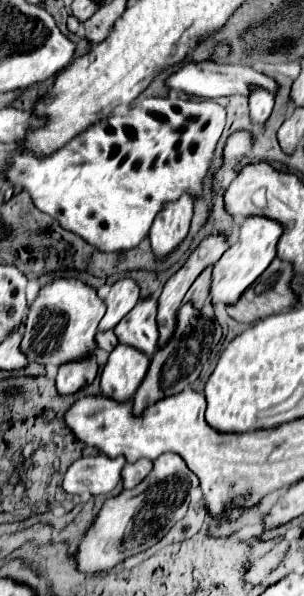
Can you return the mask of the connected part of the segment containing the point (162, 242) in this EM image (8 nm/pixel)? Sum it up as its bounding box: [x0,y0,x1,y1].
[150,194,194,256]

